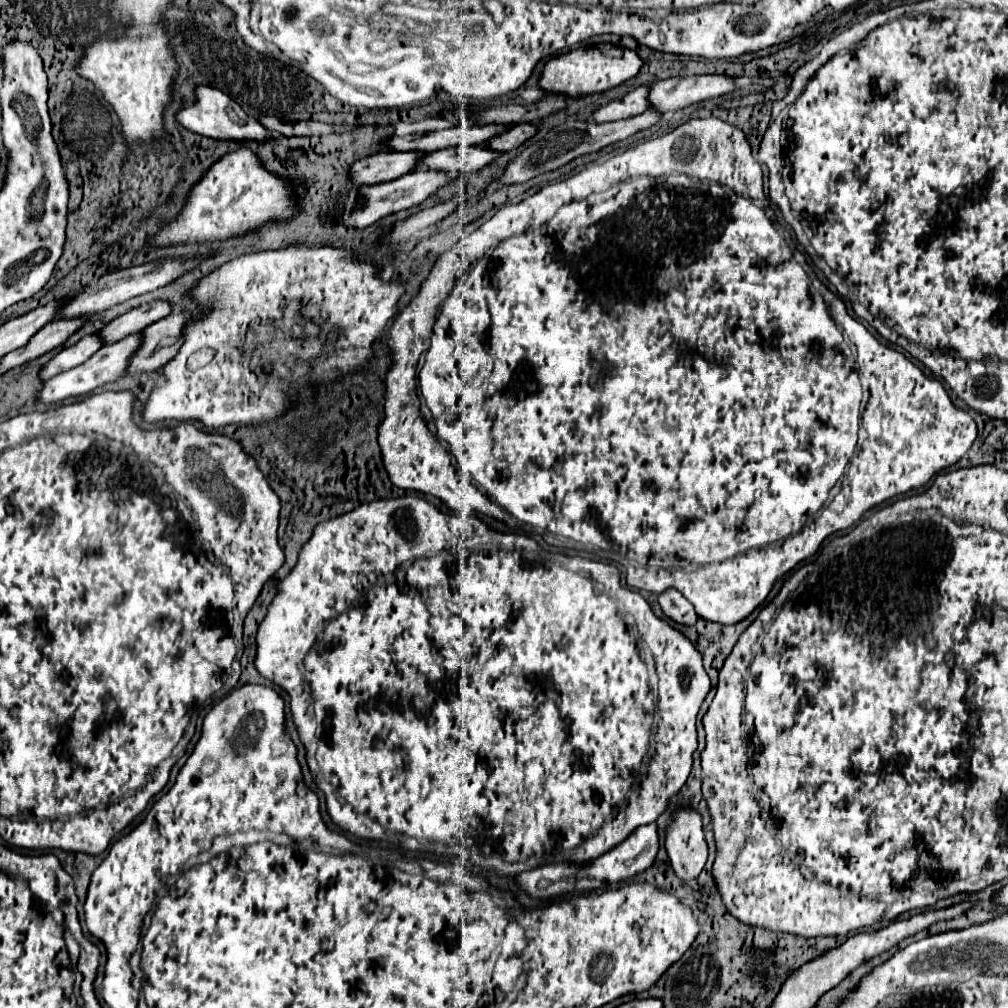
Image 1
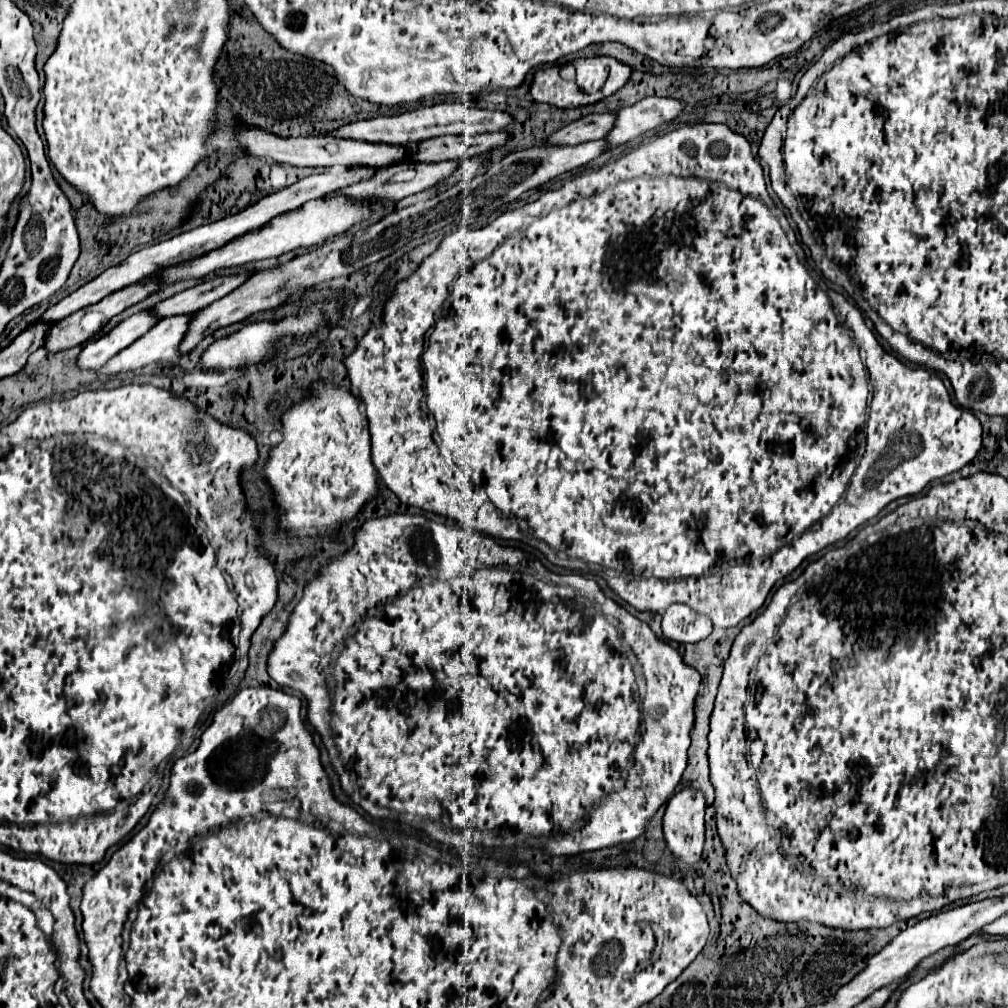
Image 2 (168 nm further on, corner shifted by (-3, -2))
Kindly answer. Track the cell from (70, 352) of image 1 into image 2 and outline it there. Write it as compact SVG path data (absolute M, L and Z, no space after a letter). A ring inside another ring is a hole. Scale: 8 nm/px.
M153 310L133 314L131 318L115 326L109 334L85 344L85 348L79 354L79 368L101 368L103 364L107 364L109 358L113 358L123 348L131 346L137 338L147 334L147 330L151 330L159 320L161 316Z

